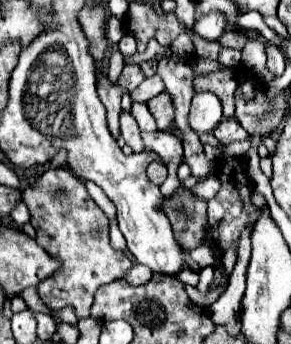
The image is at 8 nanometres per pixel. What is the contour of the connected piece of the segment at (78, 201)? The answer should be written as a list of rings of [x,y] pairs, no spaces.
[[[51,167],[29,185],[23,191],[23,203],[27,205],[30,223],[37,231],[37,243],[63,263],[61,271],[37,285],[43,303],[53,311],[73,307],[79,319],[89,317],[95,291],[101,285],[125,277],[133,267],[129,257],[111,247],[107,215],[89,197],[83,181],[61,167]]]

